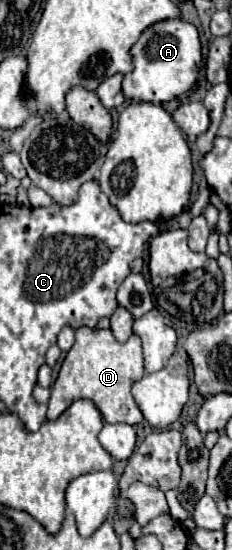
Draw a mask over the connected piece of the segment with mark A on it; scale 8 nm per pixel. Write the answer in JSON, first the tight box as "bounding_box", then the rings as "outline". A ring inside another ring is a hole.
{"bounding_box":[122,18,202,104],"outline":[[[182,18],[158,22],[156,26],[144,30],[144,34],[132,46],[134,70],[124,76],[122,90],[126,98],[144,100],[152,104],[164,104],[174,98],[180,98],[188,94],[194,82],[198,80],[200,68],[196,60],[202,60],[202,44],[198,28],[190,22],[184,22]]]}

